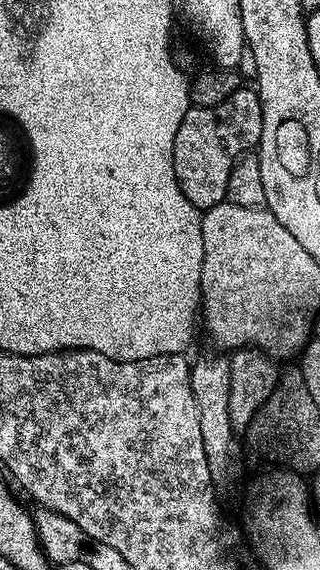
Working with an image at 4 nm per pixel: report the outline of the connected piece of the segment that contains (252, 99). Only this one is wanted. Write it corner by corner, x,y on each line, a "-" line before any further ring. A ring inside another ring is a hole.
240,88
237,92
233,92
233,96
229,96
229,100
221,100
221,104
213,108
192,106
185,112
185,120
181,120
181,128
177,128
177,136
173,140
173,168
181,192
185,192
187,199
195,205
196,211
208,210
226,199
226,186
237,159
244,152
259,145
263,119
261,100
258,89
250,89

